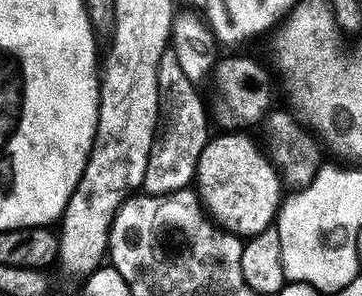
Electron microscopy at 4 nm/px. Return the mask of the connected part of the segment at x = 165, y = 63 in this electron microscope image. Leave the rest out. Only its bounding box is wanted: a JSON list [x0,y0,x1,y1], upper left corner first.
[143,49,210,197]

